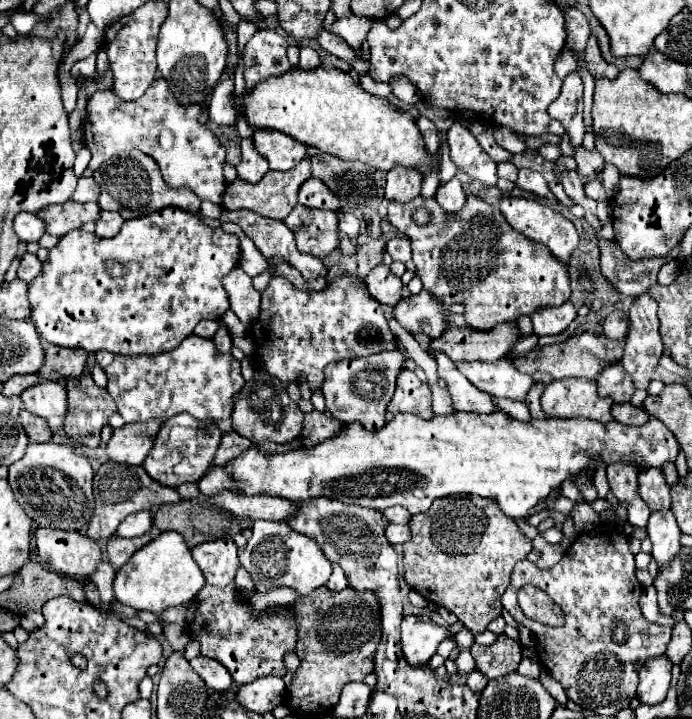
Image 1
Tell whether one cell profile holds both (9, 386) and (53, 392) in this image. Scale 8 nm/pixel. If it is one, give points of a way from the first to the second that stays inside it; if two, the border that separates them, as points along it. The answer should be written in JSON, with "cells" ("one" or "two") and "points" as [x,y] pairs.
{"cells":"two","points":[[21,396],[22,393],[26,391],[26,389],[29,389],[30,387],[35,387],[36,385],[38,385],[38,383],[40,383],[42,379]]}

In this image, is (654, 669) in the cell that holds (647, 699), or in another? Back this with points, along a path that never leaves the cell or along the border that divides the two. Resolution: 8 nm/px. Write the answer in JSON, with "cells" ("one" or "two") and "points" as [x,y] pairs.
{"cells":"one","points":[[657,688]]}

